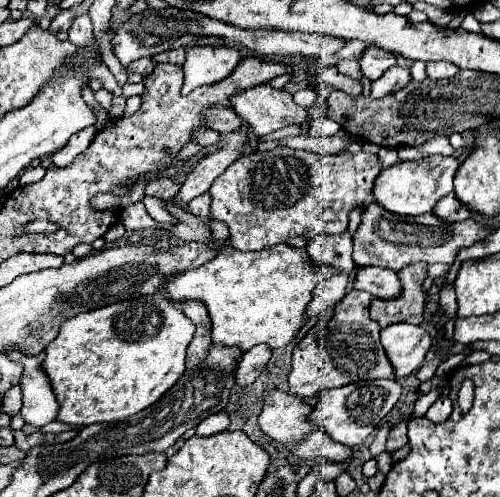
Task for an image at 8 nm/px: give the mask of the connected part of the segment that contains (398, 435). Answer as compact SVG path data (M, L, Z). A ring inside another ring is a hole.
M399 423L389 431L387 437L387 453L395 453L397 449L401 449L403 445L407 445L407 423Z

